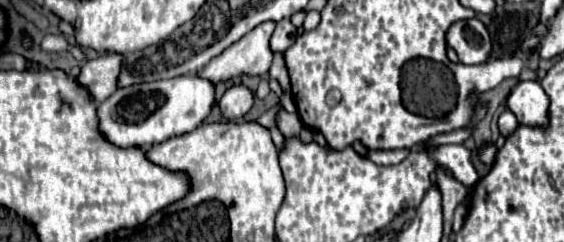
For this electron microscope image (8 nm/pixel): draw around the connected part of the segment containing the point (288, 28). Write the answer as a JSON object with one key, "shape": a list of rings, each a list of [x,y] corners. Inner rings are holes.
{"shape":[[[283,19],[277,23],[275,33],[271,37],[271,51],[283,53],[285,49],[289,49],[293,45],[295,39],[297,39],[297,27],[289,19]]]}

